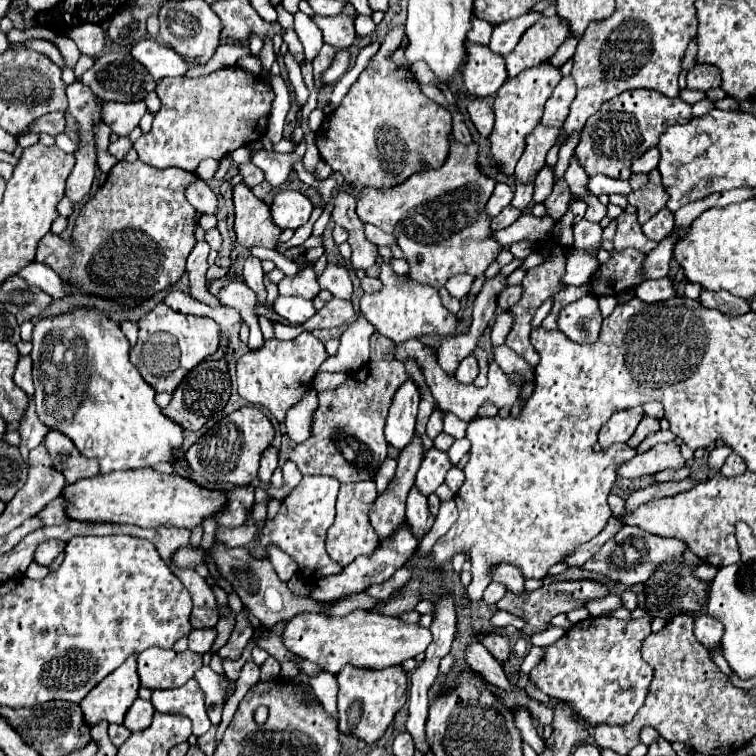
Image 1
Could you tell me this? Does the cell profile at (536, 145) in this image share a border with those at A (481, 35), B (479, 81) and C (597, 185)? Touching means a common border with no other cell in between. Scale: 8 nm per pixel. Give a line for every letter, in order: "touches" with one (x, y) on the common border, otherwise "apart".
A: apart
B: apart
C: apart

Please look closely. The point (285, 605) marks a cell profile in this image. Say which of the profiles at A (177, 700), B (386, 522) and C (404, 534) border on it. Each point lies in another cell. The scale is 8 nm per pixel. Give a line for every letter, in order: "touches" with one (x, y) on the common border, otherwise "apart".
A: apart
B: apart
C: touches (318, 600)

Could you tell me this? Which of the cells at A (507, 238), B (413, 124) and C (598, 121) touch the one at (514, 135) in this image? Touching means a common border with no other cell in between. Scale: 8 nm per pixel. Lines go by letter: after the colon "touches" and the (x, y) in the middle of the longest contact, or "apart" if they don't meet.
A: apart
B: apart
C: apart

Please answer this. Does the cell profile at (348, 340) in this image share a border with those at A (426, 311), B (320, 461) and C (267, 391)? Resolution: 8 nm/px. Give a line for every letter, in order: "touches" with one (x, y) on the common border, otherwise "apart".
A: touches (369, 321)
B: touches (358, 368)
C: touches (321, 363)

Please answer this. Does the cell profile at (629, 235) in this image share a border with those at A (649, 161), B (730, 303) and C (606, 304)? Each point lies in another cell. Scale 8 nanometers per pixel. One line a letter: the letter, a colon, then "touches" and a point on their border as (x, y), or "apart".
A: apart
B: apart
C: apart

